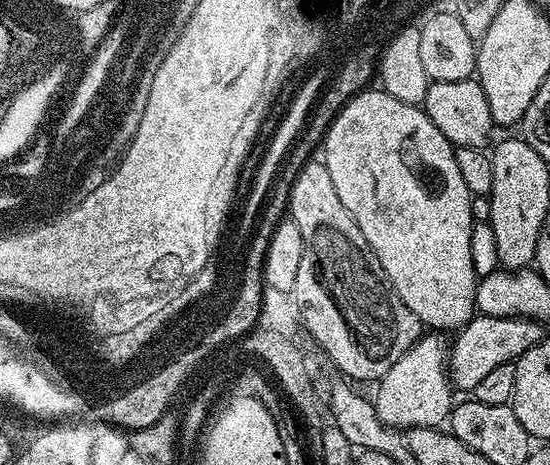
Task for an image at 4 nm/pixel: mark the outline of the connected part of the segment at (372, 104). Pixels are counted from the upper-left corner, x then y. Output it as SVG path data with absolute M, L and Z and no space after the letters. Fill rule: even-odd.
M381 90L360 92L342 107L342 113L335 118L334 125L326 132L325 148L324 163L328 174L332 174L332 186L336 186L336 194L340 198L340 202L344 202L344 206L348 206L348 214L352 214L352 218L356 222L356 226L360 226L364 238L368 238L368 246L372 246L376 258L380 258L380 266L384 266L384 274L390 279L390 285L394 287L396 294L400 294L404 306L408 306L408 310L412 310L412 314L416 314L418 321L430 330L446 330L442 328L457 330L473 320L476 315L474 303L480 279L479 273L474 273L475 201L470 195L468 186L464 186L464 177L460 175L460 169L456 166L454 145L448 142L448 138L444 138L444 134L440 134L440 130L436 130L436 126L432 126L425 111L417 104L405 104Z

